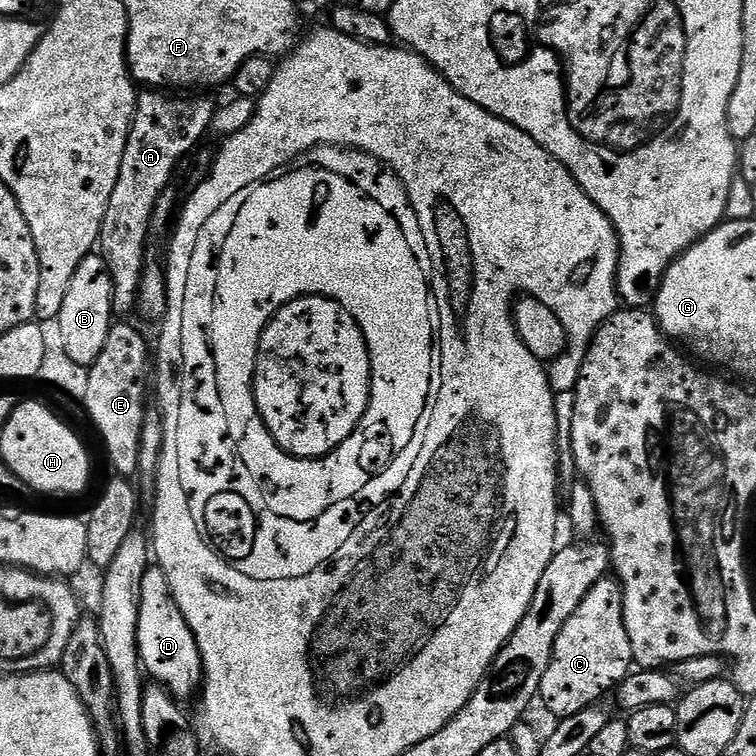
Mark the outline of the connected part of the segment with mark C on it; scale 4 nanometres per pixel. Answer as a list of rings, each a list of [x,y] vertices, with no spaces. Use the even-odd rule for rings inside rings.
[[[605,578],[582,598],[582,606],[578,606],[578,610],[570,614],[570,622],[562,626],[562,634],[558,634],[558,642],[554,642],[550,666],[546,666],[546,678],[542,678],[539,699],[544,700],[549,714],[555,718],[578,714],[583,708],[593,707],[599,696],[608,691],[609,695],[633,668],[624,621],[624,591],[619,580]]]

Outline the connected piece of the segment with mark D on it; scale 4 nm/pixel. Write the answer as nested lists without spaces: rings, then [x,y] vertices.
[[[150,566],[142,578],[142,602],[138,610],[138,650],[140,663],[155,683],[162,685],[177,701],[185,702],[192,691],[199,689],[204,674],[204,663],[198,650],[198,642],[182,618],[182,610],[172,597],[172,587],[166,574],[158,566]]]

